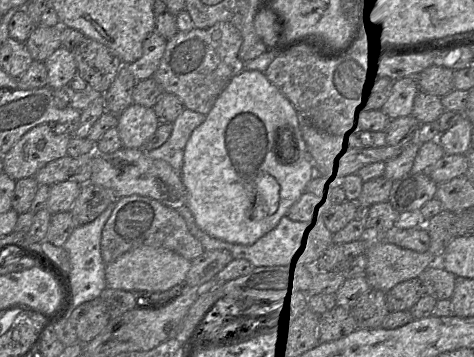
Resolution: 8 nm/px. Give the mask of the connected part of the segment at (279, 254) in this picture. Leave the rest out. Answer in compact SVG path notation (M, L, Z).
M183 206L176 210L186 221L189 232L197 238L202 244L205 251L210 250L227 250L235 259L246 259L253 267L283 265L286 266L288 258L298 252L302 252L306 246L306 230L304 223L296 222L284 216L280 219L274 229L259 238L251 245L239 245L229 243L214 237L211 237L202 231L195 223L195 219L187 206Z

